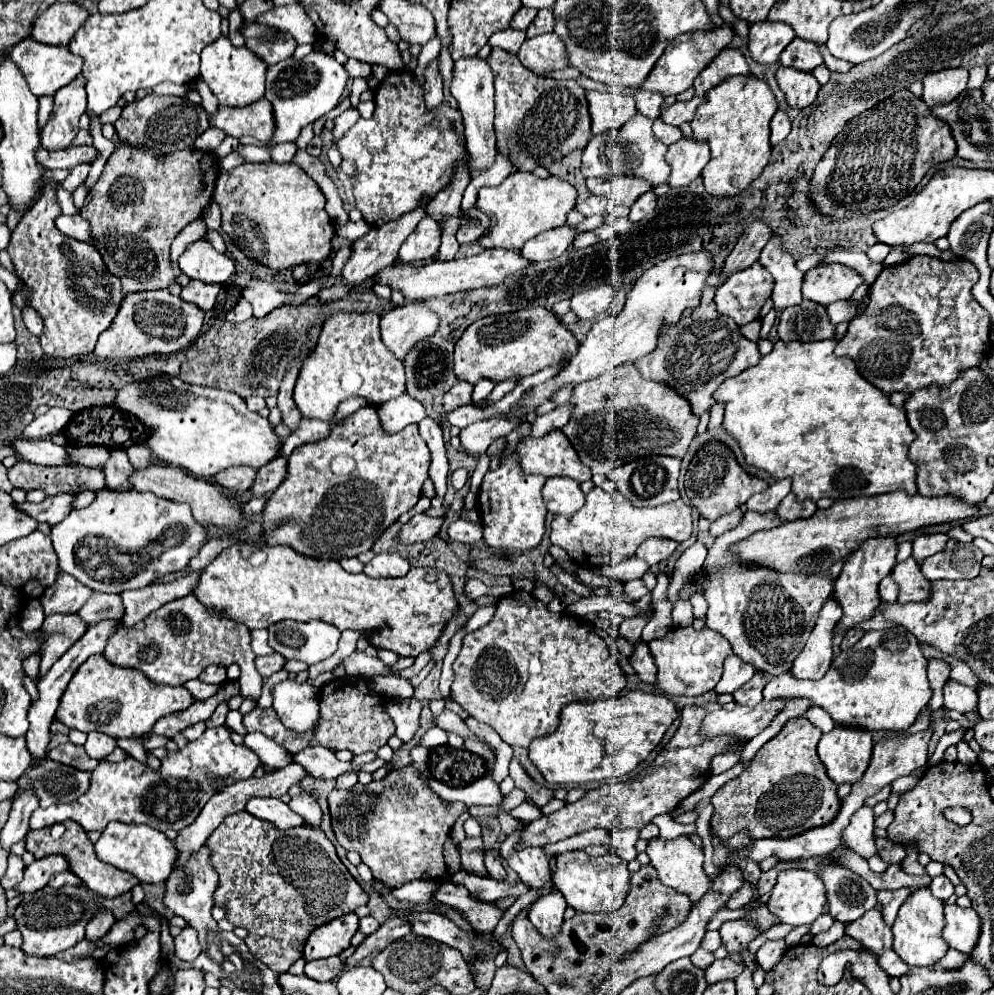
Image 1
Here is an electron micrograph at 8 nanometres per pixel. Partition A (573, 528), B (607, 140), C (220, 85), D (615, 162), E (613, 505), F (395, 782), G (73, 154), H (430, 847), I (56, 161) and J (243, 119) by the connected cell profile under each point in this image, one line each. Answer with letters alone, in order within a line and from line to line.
A E
B D
C
F H
G I
J

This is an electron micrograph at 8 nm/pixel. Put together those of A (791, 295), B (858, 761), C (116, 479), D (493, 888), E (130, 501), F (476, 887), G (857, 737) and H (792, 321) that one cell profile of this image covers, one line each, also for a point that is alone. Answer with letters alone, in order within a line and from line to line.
A
B G
C
D F
E
H

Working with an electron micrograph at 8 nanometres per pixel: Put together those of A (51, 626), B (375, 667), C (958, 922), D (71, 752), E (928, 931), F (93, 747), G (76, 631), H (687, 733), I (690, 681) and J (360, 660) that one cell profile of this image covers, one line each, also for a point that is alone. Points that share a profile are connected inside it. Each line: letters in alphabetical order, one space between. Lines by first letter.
A G
B J
C
D
E
F
H
I

